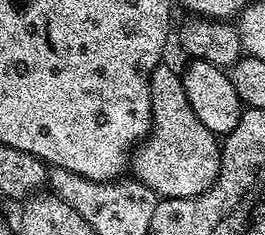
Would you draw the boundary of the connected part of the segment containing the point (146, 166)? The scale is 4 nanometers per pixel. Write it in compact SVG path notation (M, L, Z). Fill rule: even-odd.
M162 63L150 79L152 92L152 131L136 146L130 158L130 173L135 180L152 188L160 199L196 197L216 181L220 173L221 142L217 134L202 127L186 99L183 76Z

